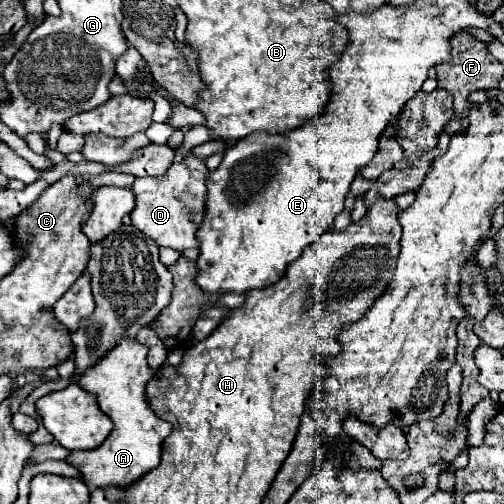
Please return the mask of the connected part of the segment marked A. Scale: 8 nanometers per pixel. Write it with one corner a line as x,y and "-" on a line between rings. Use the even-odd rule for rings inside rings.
125,336
97,364
73,376
85,392
95,394
99,408
115,424
113,432
101,446
93,450
71,452
67,456
67,460
77,466
83,478
93,486
125,486
159,464
161,444
171,432
171,424
155,416
145,390
147,384
159,376
159,370
151,370
151,366
147,364
147,346
139,344
135,338

